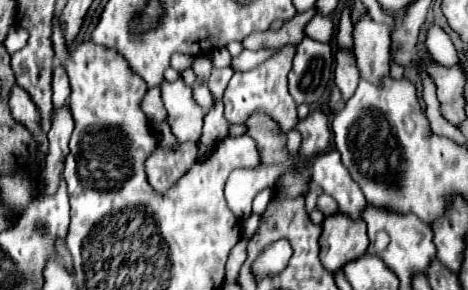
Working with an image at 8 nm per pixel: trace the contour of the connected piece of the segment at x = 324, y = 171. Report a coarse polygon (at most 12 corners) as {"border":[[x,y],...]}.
{"border":[[338,150],[314,158],[312,180],[360,220],[362,190],[342,166]]}

